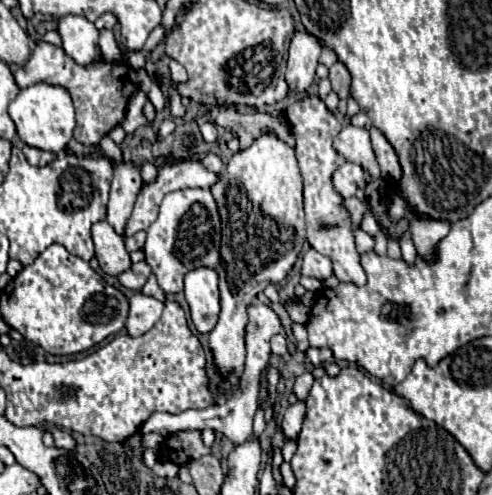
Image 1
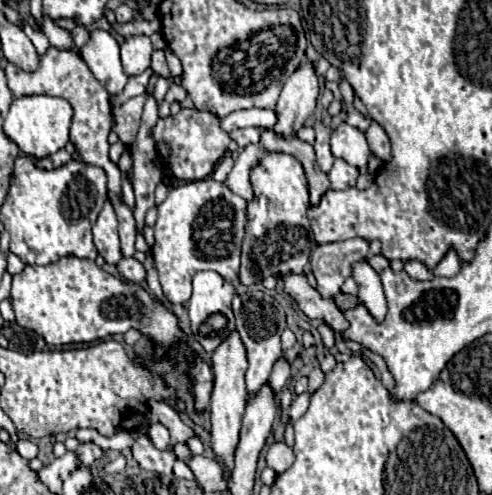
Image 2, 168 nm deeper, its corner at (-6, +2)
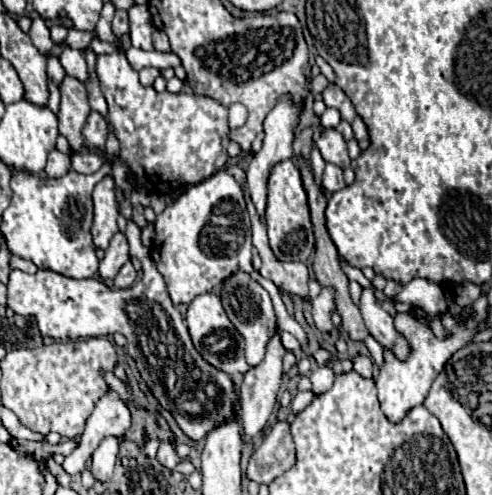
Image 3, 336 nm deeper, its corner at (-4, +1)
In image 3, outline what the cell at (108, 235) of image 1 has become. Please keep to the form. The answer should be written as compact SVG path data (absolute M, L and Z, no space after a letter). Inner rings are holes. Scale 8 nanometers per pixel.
M107 175L103 181L97 183L93 191L93 205L95 205L95 219L91 227L93 245L97 249L107 249L111 237L119 231L117 229L117 201L115 201L115 183L113 177Z

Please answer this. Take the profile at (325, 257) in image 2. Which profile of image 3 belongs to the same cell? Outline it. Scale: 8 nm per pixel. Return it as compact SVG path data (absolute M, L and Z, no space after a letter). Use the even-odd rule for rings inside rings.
M323 287L321 293L319 293L311 303L313 303L313 319L315 319L317 329L323 331L323 333L331 331L331 329L333 329L331 315L333 315L335 309L337 309L333 287Z

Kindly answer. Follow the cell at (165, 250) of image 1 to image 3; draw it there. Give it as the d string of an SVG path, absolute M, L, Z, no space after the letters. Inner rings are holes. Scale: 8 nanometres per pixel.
M217 171L209 179L187 187L175 201L171 201L165 207L163 213L157 215L151 257L157 265L157 271L165 277L167 293L173 305L189 305L197 295L219 287L225 281L225 277L231 277L233 273L249 273L271 295L277 313L277 327L281 331L289 331L291 335L295 335L301 347L305 347L305 331L287 313L281 293L273 285L273 281L263 279L253 269L251 251L251 221L245 207L243 191L241 185L225 171Z

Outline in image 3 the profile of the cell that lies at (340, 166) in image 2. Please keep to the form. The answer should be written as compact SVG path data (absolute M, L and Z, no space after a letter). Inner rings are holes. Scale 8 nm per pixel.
M327 163L325 165L325 171L323 171L323 177L321 177L321 183L323 183L323 189L327 193L335 193L335 191L341 191L345 187L345 179L343 179L343 169L339 165L333 165L333 163Z

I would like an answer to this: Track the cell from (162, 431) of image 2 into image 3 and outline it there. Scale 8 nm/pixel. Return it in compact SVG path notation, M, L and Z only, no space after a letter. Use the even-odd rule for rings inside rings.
M167 441L161 443L161 447L159 447L159 451L157 451L157 459L159 459L159 463L161 463L163 467L167 467L167 469L173 469L173 467L181 461L181 459L177 457L173 445L167 443Z

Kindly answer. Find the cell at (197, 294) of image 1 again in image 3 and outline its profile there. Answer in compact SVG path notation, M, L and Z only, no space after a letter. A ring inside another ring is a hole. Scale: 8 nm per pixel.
M215 293L197 295L189 303L185 321L187 321L187 327L189 327L195 349L201 353L201 357L207 363L211 363L213 367L217 367L217 369L221 369L221 371L225 371L229 375L237 375L237 373L243 375L243 373L249 371L249 365L247 365L245 357L243 357L243 337L237 333L237 329L229 321L229 317L227 317L227 313L225 313L225 309L221 305L221 299Z

